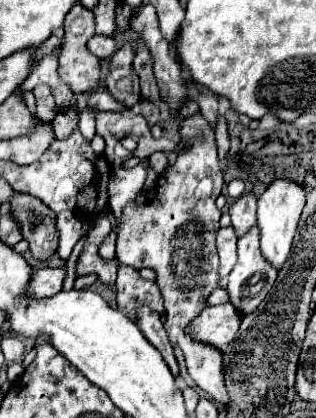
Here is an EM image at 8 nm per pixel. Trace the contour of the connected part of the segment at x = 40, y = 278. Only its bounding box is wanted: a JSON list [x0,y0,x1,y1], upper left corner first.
[26,268,66,298]

